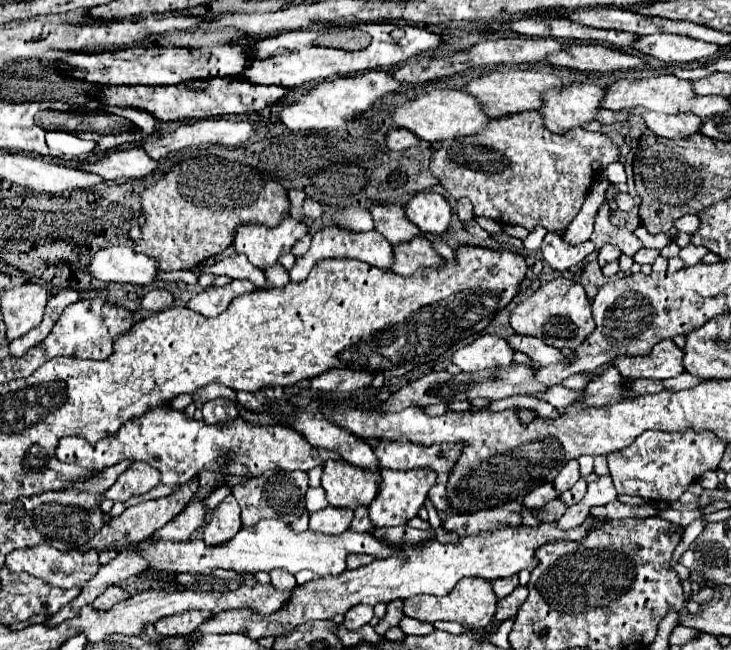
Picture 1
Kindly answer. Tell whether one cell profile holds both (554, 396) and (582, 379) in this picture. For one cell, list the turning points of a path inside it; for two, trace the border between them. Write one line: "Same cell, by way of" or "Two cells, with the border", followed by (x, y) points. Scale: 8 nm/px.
Two cells, with the border (562, 385), (573, 390), (584, 390)

